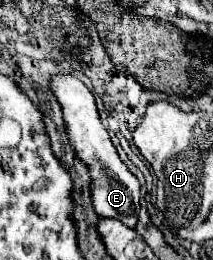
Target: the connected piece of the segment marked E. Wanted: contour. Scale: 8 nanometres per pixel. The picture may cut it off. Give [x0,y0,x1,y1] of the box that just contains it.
[51,75,141,229]

